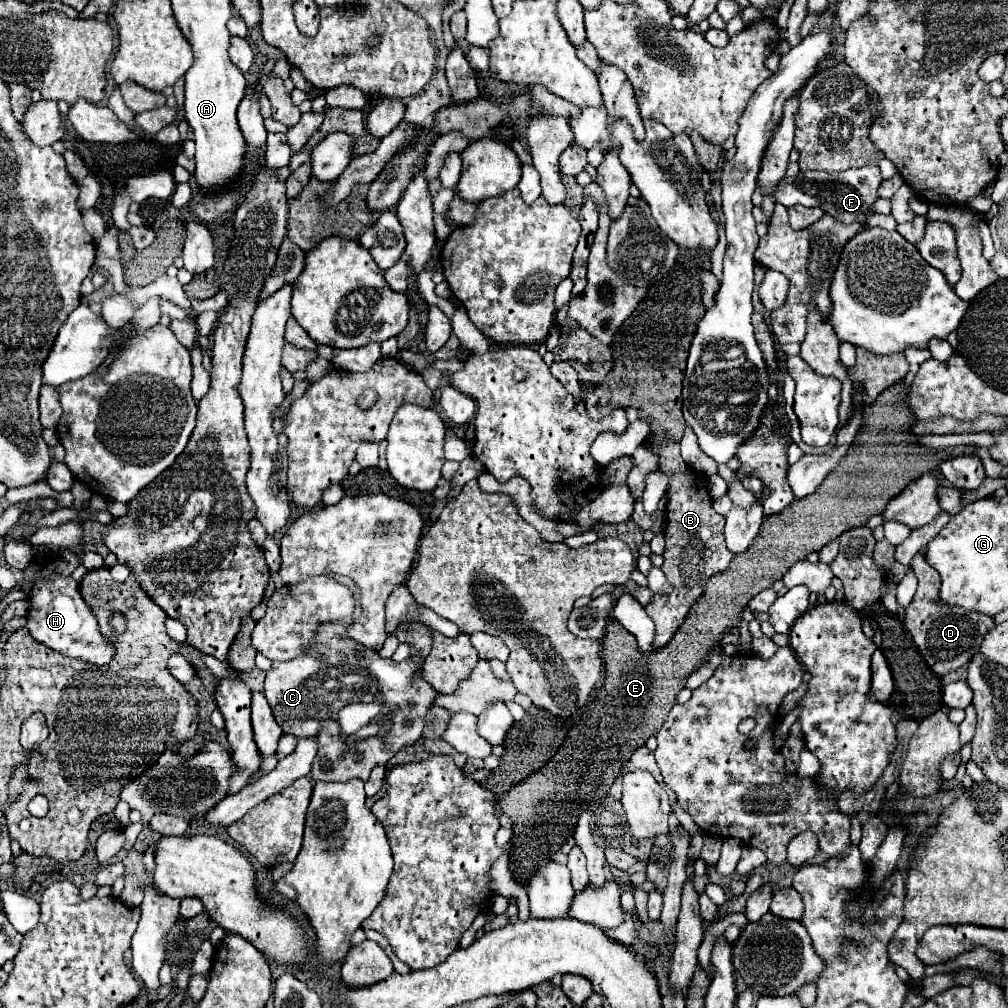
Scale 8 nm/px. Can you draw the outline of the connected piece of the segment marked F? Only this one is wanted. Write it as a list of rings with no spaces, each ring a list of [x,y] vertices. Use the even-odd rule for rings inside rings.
[[[860,167],[860,169],[850,169],[850,171],[840,171],[840,173],[826,173],[826,171],[806,171],[798,173],[790,179],[784,179],[776,187],[776,203],[782,203],[784,207],[794,207],[794,205],[804,205],[804,207],[820,207],[826,215],[832,219],[850,225],[850,223],[860,223],[866,225],[868,217],[874,215],[872,205],[880,199],[878,189],[882,185],[882,175],[878,167]]]

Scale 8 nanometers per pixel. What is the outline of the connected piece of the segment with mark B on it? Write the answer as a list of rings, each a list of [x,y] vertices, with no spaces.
[[[680,441],[660,443],[660,469],[670,477],[668,505],[666,505],[666,549],[662,571],[672,583],[672,593],[656,593],[646,605],[646,613],[656,625],[654,651],[666,647],[674,637],[678,625],[688,615],[688,609],[698,601],[706,581],[724,571],[732,561],[732,553],[724,543],[724,517],[712,509],[712,497],[708,493],[708,479],[698,477],[680,455]]]

